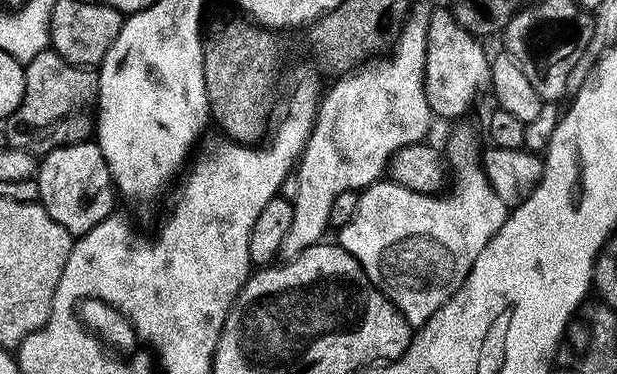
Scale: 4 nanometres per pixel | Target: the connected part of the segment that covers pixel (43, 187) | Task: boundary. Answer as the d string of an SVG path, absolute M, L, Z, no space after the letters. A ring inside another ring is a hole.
M97 141L58 146L41 155L37 163L36 181L38 202L46 209L48 216L52 216L52 220L56 220L56 224L64 227L71 236L86 234L115 213L114 181Z

